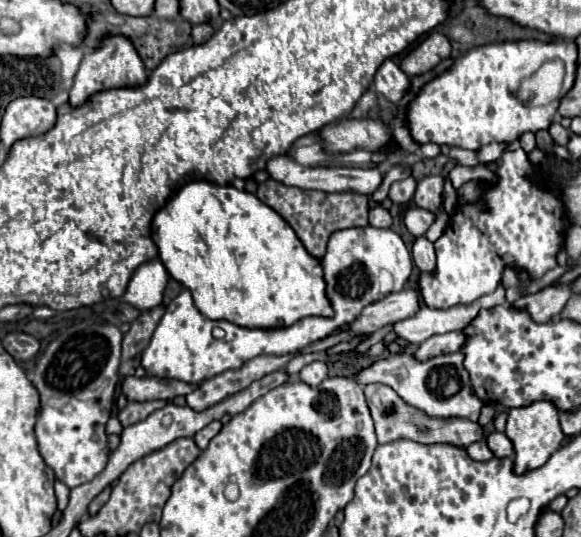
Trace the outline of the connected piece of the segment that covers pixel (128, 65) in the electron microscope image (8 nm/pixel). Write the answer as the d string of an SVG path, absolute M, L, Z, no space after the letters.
M106 36L100 40L94 52L86 54L80 62L80 70L74 78L74 86L70 90L70 104L80 106L88 100L88 96L104 90L104 88L124 88L132 84L144 84L146 80L146 66L142 58L138 56L134 44L126 36Z

